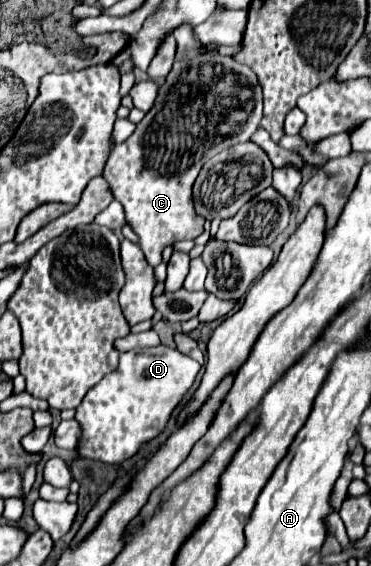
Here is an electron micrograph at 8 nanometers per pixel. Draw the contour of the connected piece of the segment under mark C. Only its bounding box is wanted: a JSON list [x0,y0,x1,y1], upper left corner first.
[103,56,263,266]

